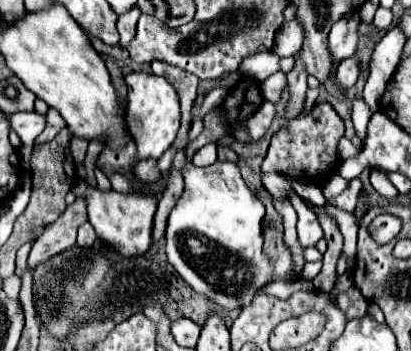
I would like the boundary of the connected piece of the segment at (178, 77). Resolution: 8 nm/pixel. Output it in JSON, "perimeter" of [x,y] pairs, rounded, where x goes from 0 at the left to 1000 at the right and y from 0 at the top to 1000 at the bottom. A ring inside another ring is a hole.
{"perimeter":[[[372,174],[367,179],[372,208],[397,214],[401,225],[411,225],[411,236],[426,248],[431,271],[436,271],[436,293],[440,293],[440,368],[421,402],[426,425],[450,425],[455,402],[460,402],[460,373],[465,373],[465,311],[470,293],[479,282],[479,236],[484,225],[474,214],[460,214],[455,202],[392,179],[392,174]]]}

